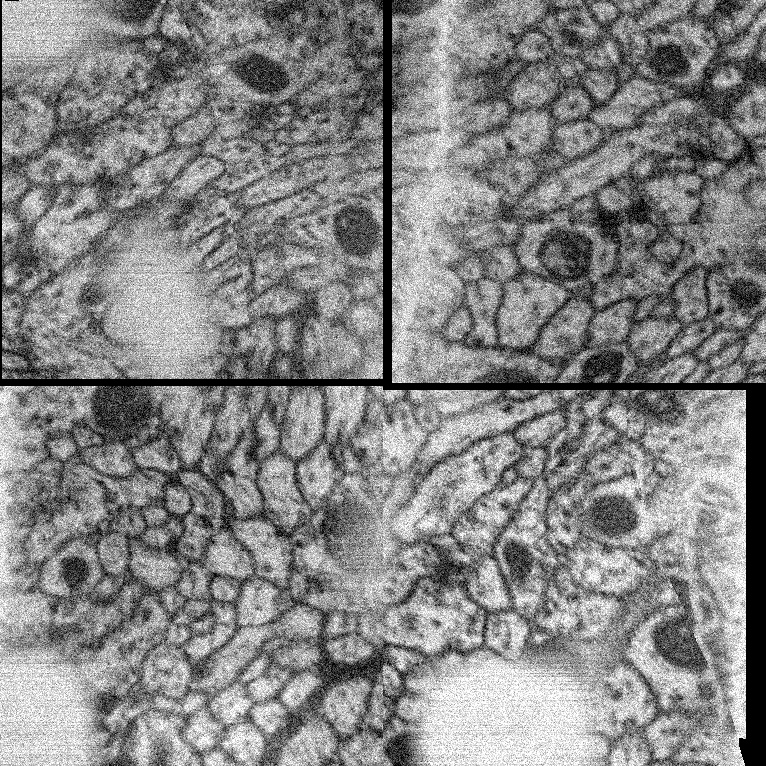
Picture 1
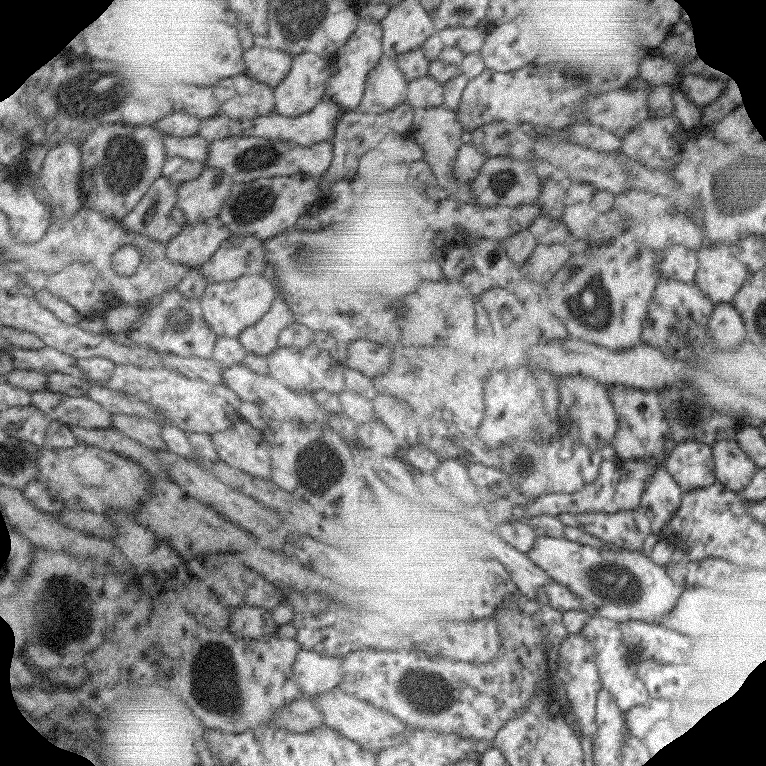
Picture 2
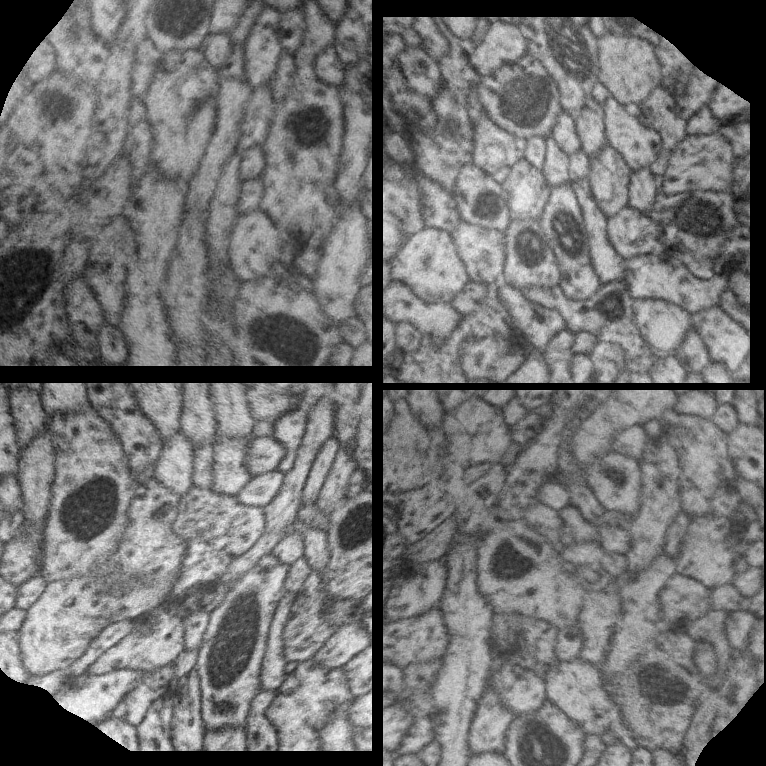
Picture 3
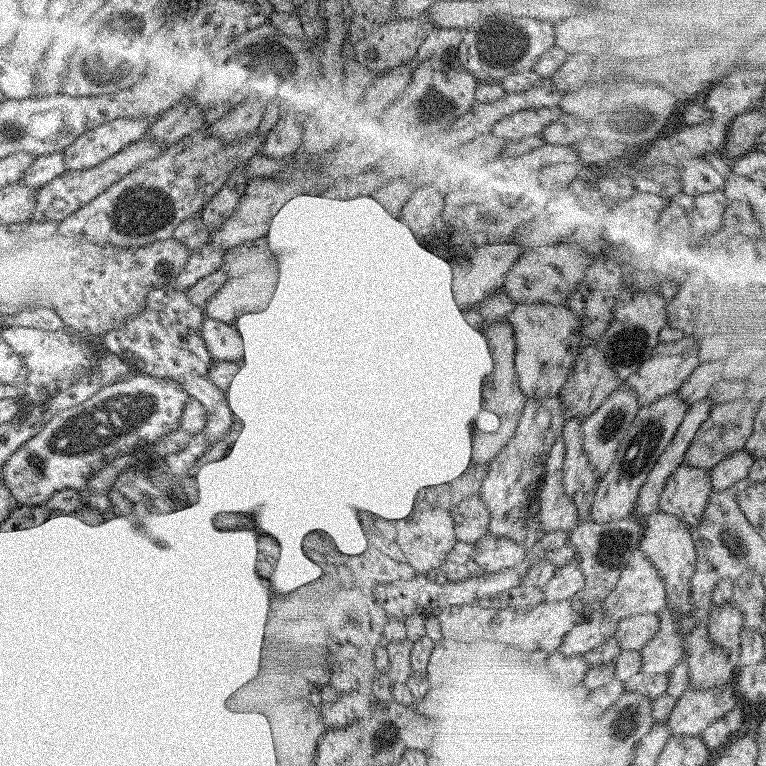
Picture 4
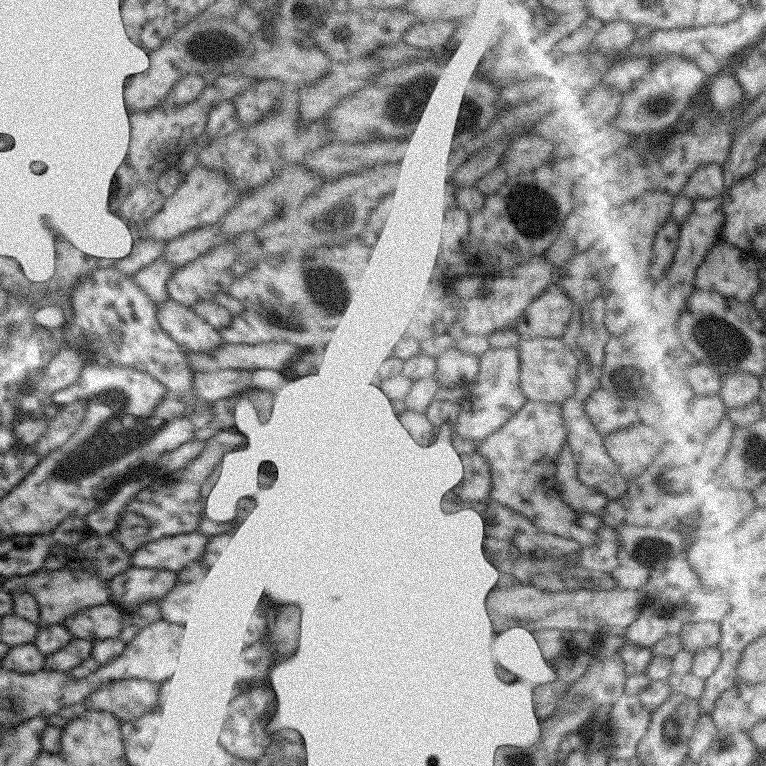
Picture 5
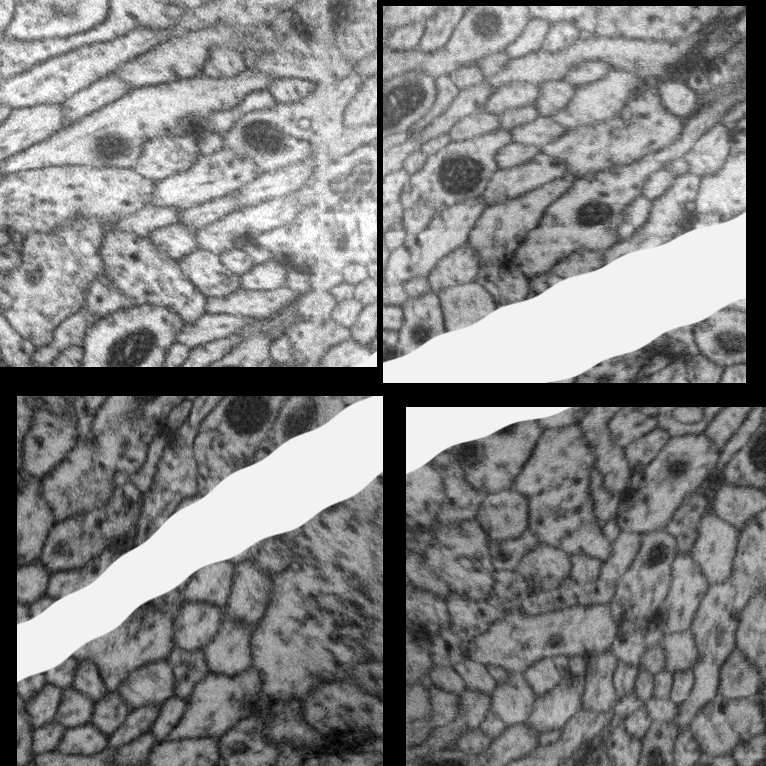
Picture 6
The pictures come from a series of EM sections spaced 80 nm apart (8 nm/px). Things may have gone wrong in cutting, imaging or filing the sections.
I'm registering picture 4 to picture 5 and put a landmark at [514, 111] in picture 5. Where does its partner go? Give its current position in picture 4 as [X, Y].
[480, 109]

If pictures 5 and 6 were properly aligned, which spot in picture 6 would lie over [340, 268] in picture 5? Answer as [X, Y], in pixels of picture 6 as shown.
[353, 219]

